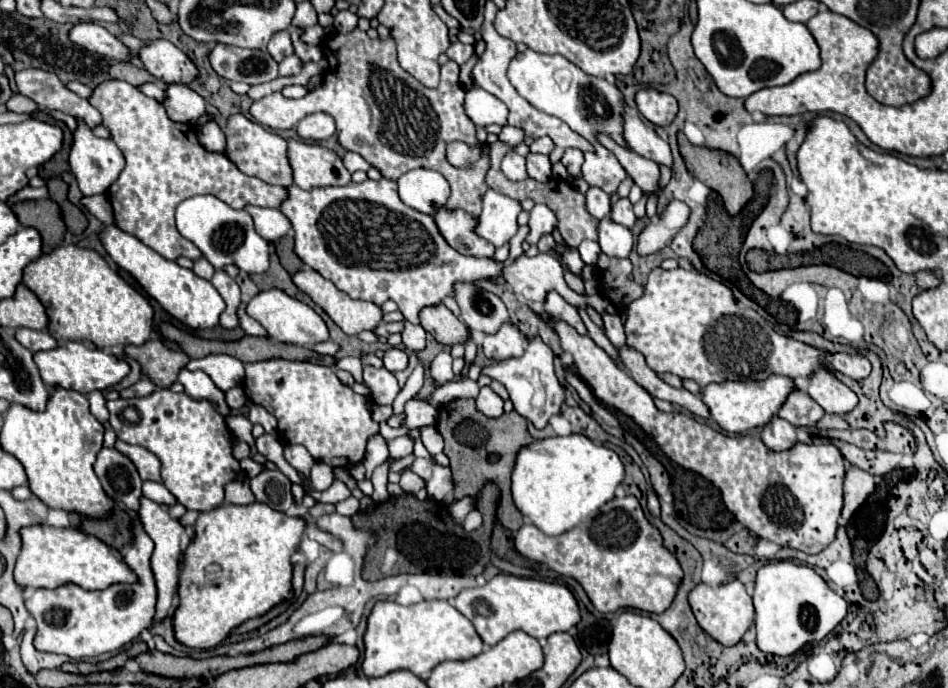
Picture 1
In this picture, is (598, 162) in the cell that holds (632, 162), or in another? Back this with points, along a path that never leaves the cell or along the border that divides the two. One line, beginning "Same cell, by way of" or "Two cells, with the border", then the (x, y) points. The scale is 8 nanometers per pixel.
Two cells, with the border (599, 145), (610, 150), (618, 158), (619, 163), (627, 174)

